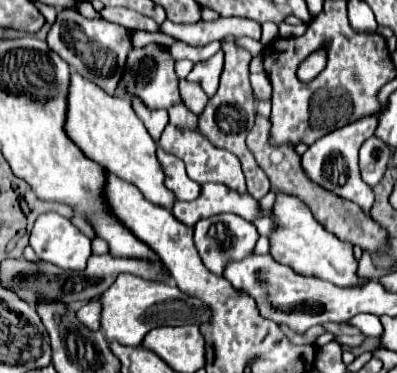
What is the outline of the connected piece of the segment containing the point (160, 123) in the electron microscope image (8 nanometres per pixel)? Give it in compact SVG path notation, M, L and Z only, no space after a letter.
M131 95L131 101L133 101L135 113L137 113L137 115L141 117L141 121L145 123L149 135L151 135L155 141L159 141L163 129L165 129L167 123L169 123L167 111L163 111L163 109L161 109L161 111L151 111L149 107L145 107L145 103L143 103L137 95Z

